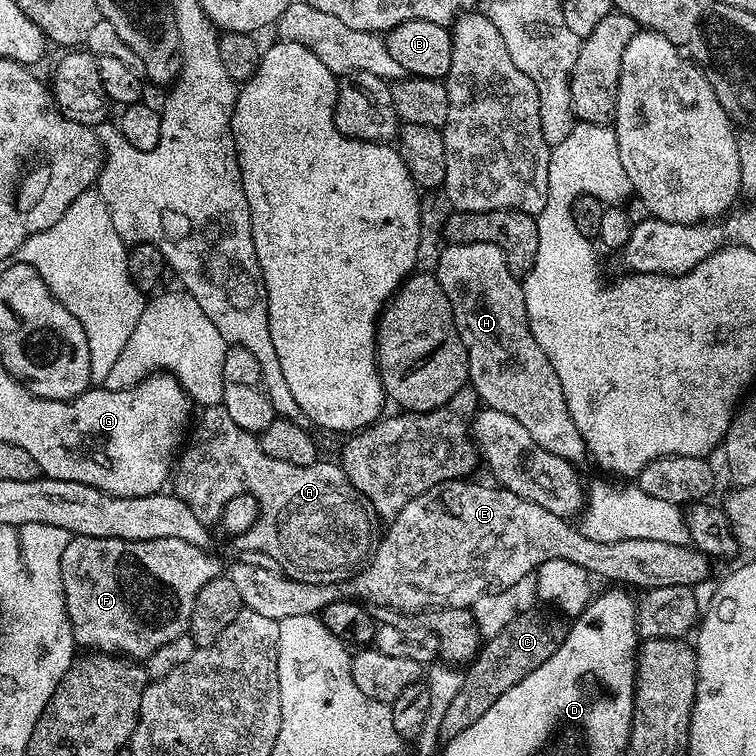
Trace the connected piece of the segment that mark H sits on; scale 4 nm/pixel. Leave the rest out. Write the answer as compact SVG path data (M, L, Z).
M486 242L445 243L443 247L436 260L434 275L450 302L456 329L462 338L464 349L468 352L468 378L471 388L487 407L502 410L502 414L510 414L510 418L526 426L530 438L534 438L534 442L538 442L542 450L550 450L550 454L558 454L558 458L579 465L580 459L586 456L584 439L582 434L578 434L578 426L574 426L574 418L566 406L562 382L558 382L558 374L554 374L554 366L550 366L533 325L532 328L528 325L530 309L524 301L521 281L506 262L506 254L502 254L498 246Z

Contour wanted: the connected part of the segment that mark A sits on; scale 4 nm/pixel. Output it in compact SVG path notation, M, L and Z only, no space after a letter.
M208 406L201 412L204 413L192 437L189 440L187 437L174 468L175 496L194 510L195 517L212 526L215 520L217 523L223 517L224 507L230 498L249 492L260 504L260 517L250 531L239 537L241 549L270 554L270 558L278 562L280 571L295 580L335 584L338 580L349 580L371 560L378 543L378 517L372 503L348 481L339 463L295 465L279 461L266 454L259 439L253 433L242 430L223 406Z

